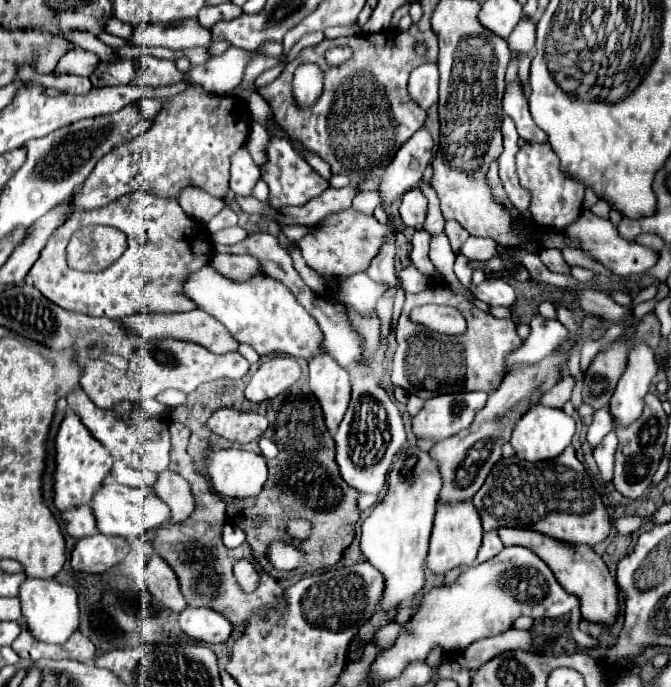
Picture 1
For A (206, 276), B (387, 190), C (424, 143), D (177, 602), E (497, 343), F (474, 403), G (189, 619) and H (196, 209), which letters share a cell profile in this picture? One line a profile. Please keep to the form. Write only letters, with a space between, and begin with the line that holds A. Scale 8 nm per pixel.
A
B C
D
E
F
G
H

